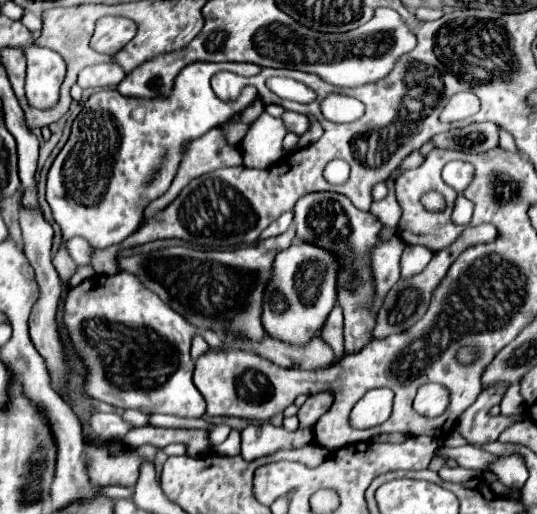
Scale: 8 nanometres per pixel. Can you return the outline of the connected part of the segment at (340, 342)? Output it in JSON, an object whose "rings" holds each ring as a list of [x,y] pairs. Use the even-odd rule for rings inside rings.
{"rings":[[[334,306],[334,310],[328,314],[322,330],[320,330],[320,338],[334,350],[337,358],[343,357],[344,337],[343,337],[343,315],[340,314],[340,308]]]}

